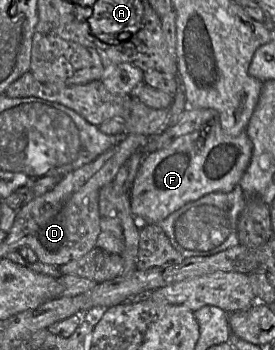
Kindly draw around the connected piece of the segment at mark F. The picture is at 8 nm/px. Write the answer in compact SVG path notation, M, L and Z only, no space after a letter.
M202 109L197 129L175 139L168 146L144 155L137 175L130 188L130 208L136 220L156 224L185 204L209 193L228 193L239 184L252 156L252 143L246 131L237 136L226 134L220 124L219 114L214 109Z

